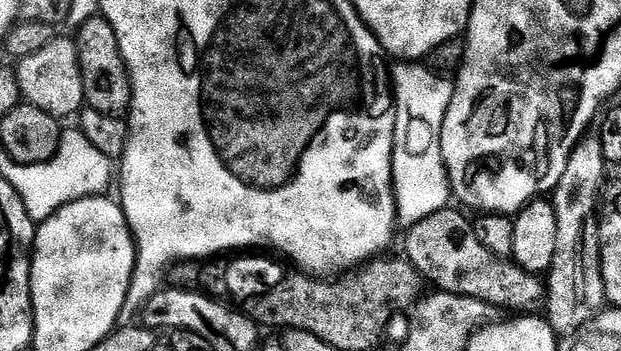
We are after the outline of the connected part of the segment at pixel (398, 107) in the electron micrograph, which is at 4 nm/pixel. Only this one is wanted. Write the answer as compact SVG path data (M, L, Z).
M399 62L393 68L393 111L395 149L392 181L395 185L397 216L410 226L437 214L452 203L451 180L441 154L441 130L451 101L452 81L436 76L419 62Z

